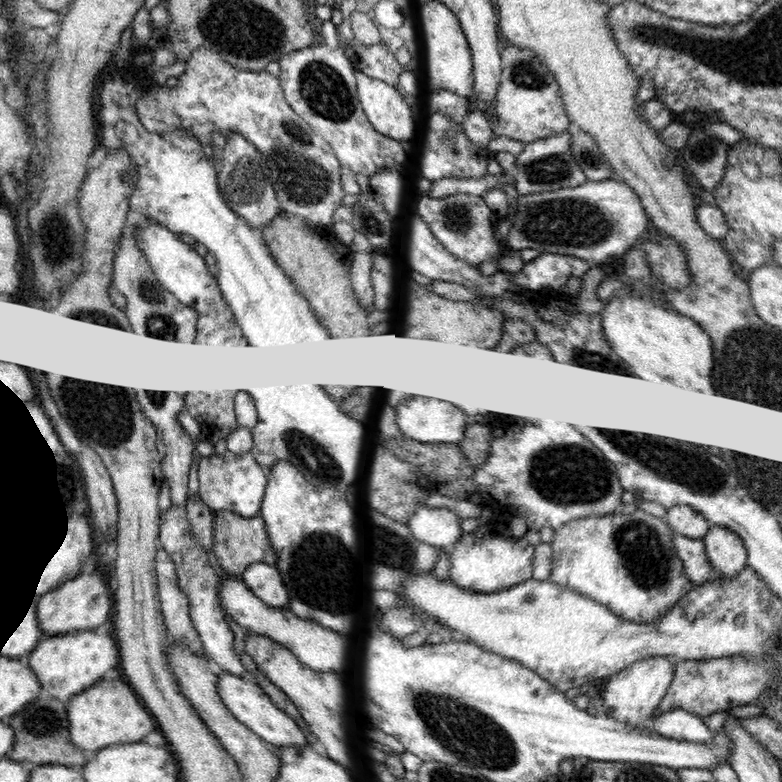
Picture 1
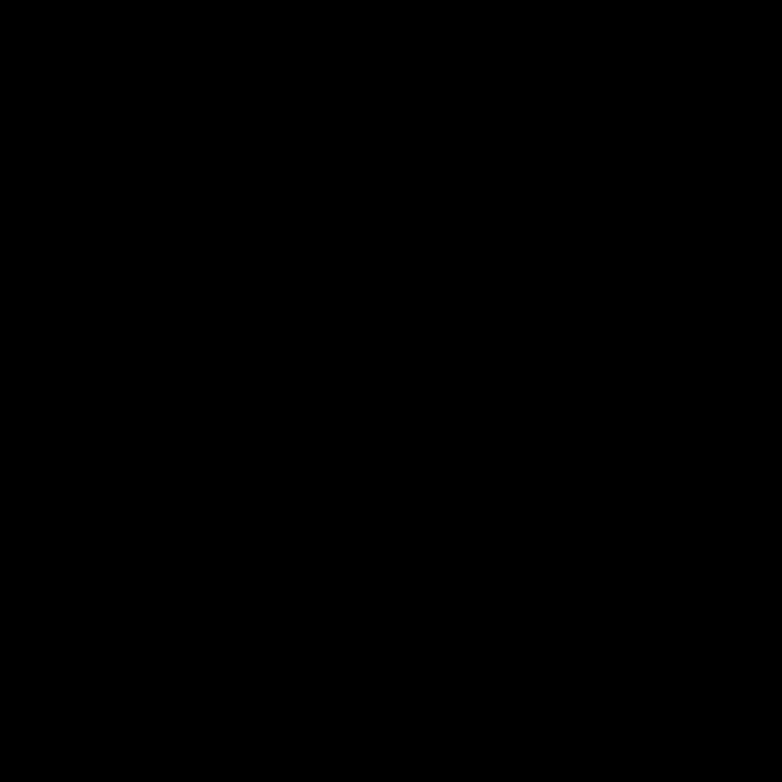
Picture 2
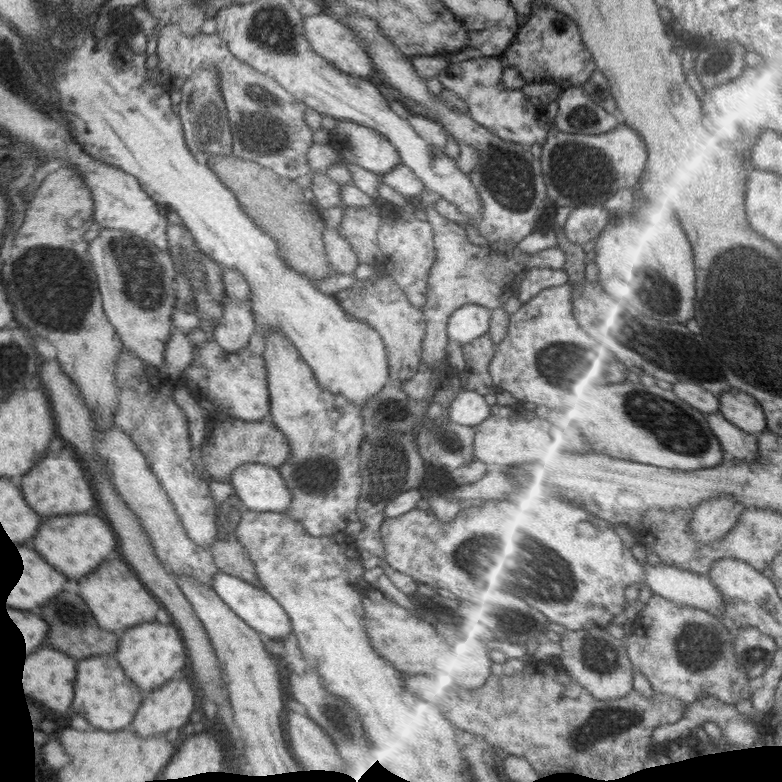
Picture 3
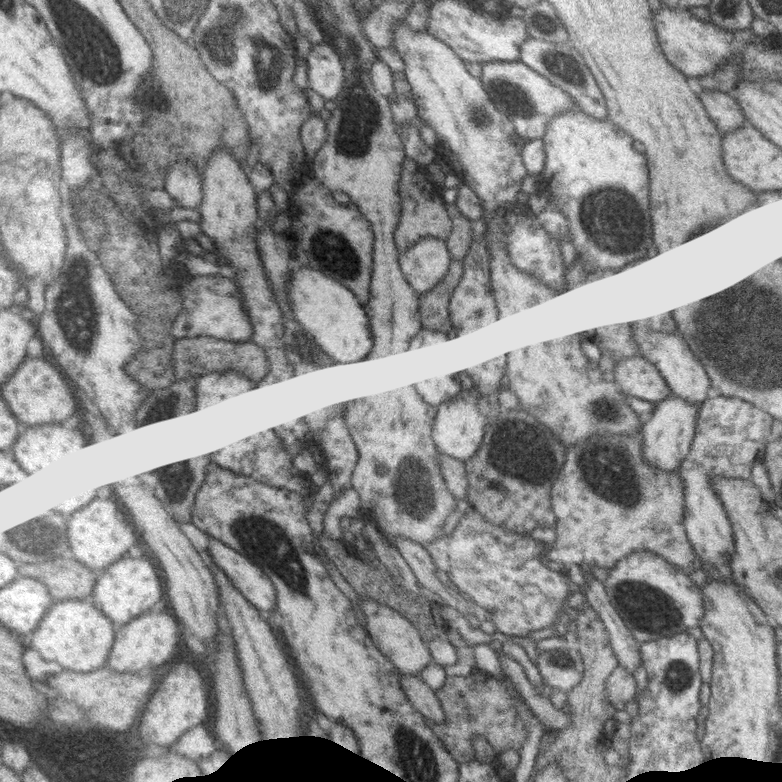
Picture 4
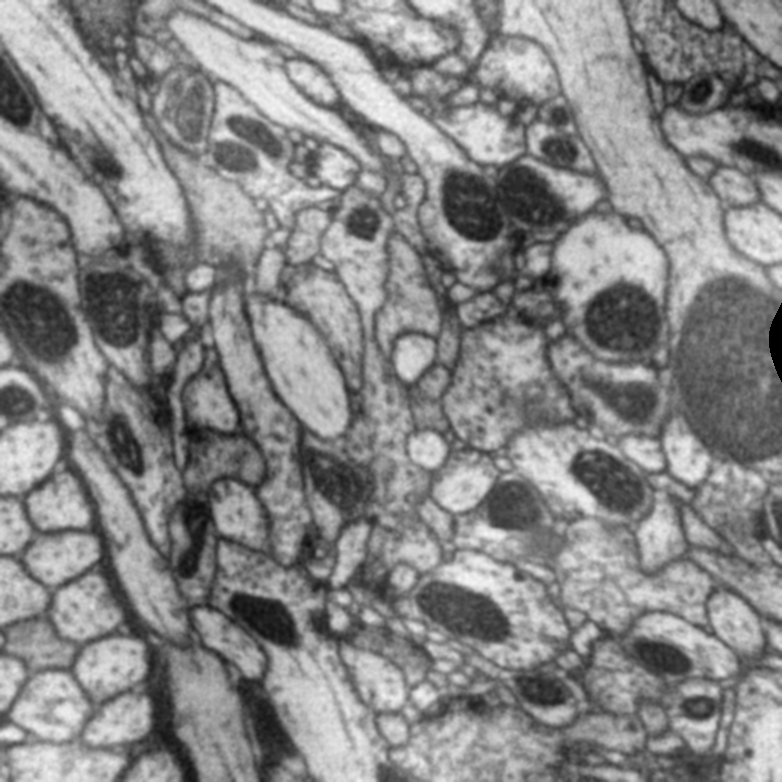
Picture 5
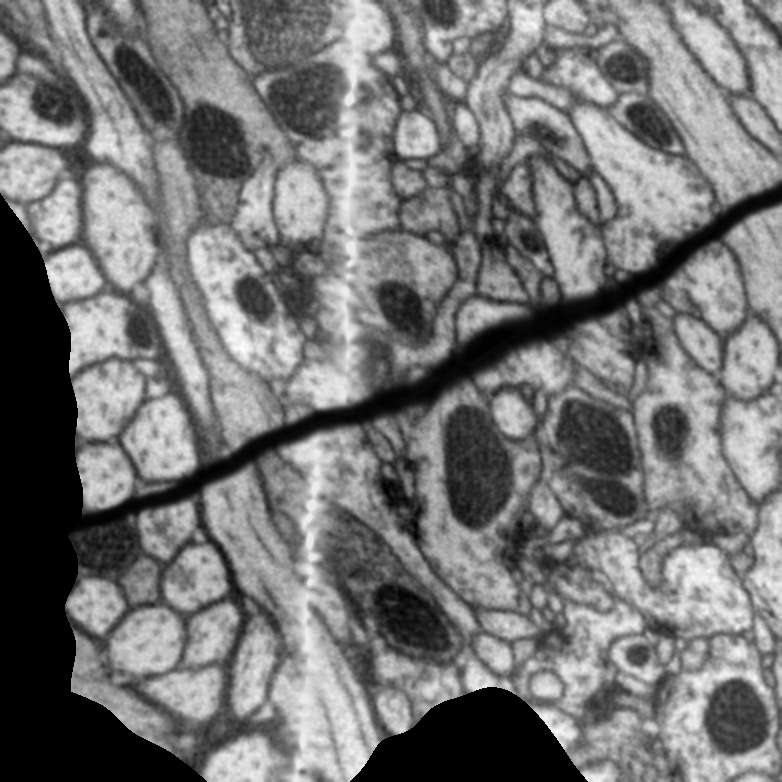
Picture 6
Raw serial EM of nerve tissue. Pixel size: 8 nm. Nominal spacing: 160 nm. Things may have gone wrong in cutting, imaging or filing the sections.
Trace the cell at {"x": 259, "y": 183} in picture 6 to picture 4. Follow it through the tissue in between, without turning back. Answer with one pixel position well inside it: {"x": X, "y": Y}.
{"x": 183, "y": 185}

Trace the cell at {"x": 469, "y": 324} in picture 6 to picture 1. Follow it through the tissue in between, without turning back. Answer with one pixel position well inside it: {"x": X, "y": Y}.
{"x": 427, "y": 419}

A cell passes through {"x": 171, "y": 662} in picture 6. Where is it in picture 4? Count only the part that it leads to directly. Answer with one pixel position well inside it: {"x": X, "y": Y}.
{"x": 76, "y": 634}

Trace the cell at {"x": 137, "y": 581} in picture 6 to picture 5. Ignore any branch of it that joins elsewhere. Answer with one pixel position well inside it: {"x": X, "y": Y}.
{"x": 35, "y": 640}

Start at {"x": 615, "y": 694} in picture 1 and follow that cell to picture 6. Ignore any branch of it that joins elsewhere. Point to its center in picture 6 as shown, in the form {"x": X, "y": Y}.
{"x": 751, "y": 356}

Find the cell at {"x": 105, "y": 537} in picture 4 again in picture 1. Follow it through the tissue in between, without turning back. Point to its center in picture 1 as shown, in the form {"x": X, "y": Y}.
{"x": 106, "y": 716}

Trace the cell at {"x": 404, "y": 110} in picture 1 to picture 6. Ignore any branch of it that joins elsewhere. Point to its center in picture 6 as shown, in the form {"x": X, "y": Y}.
{"x": 369, "y": 27}

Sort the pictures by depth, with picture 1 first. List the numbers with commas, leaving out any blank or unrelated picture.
1, 3, 5, 4, 6

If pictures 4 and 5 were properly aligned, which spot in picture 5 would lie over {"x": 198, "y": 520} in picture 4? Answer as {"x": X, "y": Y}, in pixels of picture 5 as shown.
{"x": 206, "y": 597}

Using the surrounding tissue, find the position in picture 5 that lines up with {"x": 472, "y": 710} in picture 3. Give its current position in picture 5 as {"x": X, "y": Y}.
{"x": 411, "y": 755}

